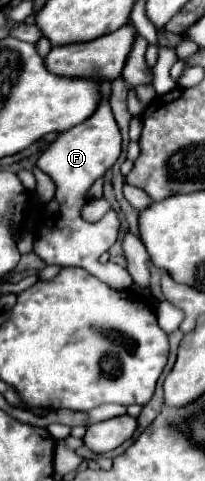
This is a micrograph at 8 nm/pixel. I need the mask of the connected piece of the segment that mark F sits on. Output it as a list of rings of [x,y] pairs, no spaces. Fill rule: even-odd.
[[[103,82],[101,92],[103,92],[103,98],[95,114],[85,122],[59,132],[59,136],[47,146],[47,150],[37,160],[37,166],[55,182],[57,190],[53,200],[45,204],[46,218],[51,222],[38,226],[37,238],[33,240],[33,252],[45,264],[79,266],[79,268],[85,268],[89,274],[97,276],[101,282],[109,284],[111,288],[131,288],[133,280],[126,268],[110,261],[99,262],[99,256],[107,252],[119,236],[121,222],[117,212],[109,212],[99,222],[93,222],[93,224],[81,218],[81,208],[87,202],[85,200],[87,190],[93,186],[93,182],[99,176],[103,176],[117,162],[121,154],[121,132],[115,124],[109,98],[107,98],[111,94],[111,82]]]

